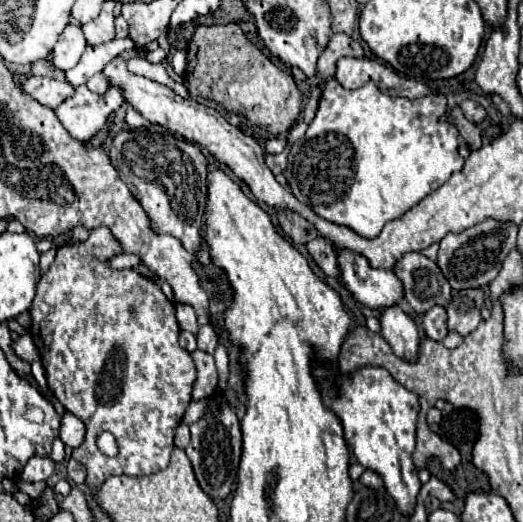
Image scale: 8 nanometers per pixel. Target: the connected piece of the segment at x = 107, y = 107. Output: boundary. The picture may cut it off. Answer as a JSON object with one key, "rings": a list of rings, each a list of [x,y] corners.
{"rings":[[[79,86],[71,98],[55,108],[63,128],[79,142],[87,144],[103,126],[113,110],[123,104],[123,96],[109,88],[105,96],[93,94],[87,86]]]}

